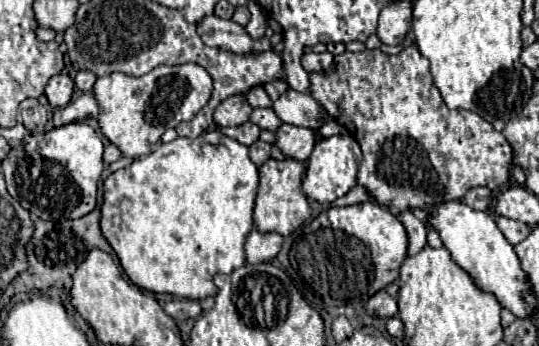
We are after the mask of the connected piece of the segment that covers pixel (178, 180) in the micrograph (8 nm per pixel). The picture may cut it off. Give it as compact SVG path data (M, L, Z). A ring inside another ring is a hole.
M217 129L207 131L207 133L203 133L195 139L177 137L171 143L161 143L161 147L157 151L153 151L151 155L133 161L129 167L119 169L105 179L105 183L103 183L105 201L103 201L103 211L101 211L101 231L103 231L105 239L109 239L109 245L113 247L113 251L117 253L121 267L125 269L125 273L129 275L129 279L137 287L153 291L153 293L169 293L169 295L177 295L177 297L185 297L185 299L213 297L217 293L217 287L213 285L213 275L215 273L233 273L235 269L245 265L243 243L253 229L253 203L255 203L257 183L259 183L259 171L257 171L255 163L249 159L249 149L241 143L235 143L235 139L229 139L227 135L223 135Z

